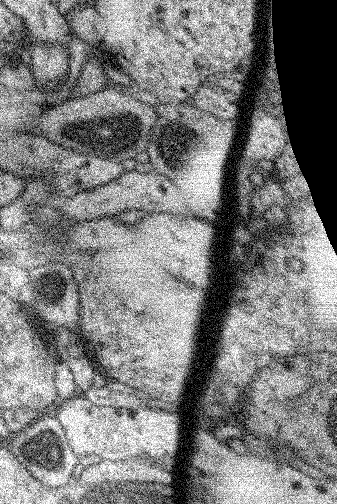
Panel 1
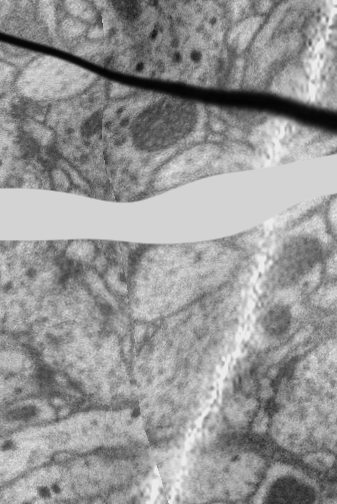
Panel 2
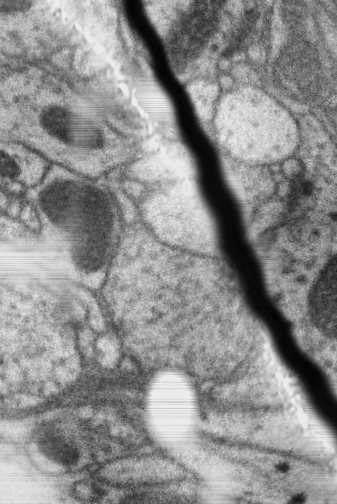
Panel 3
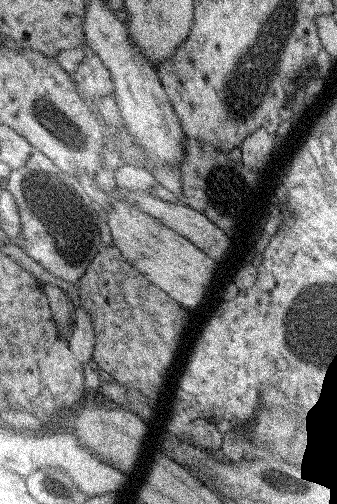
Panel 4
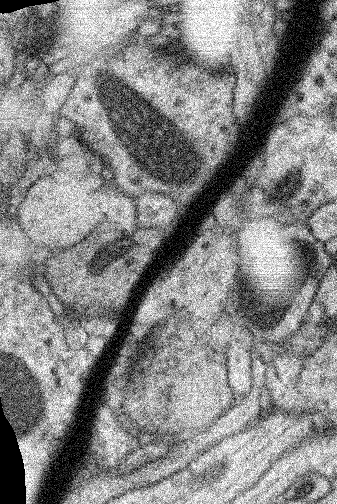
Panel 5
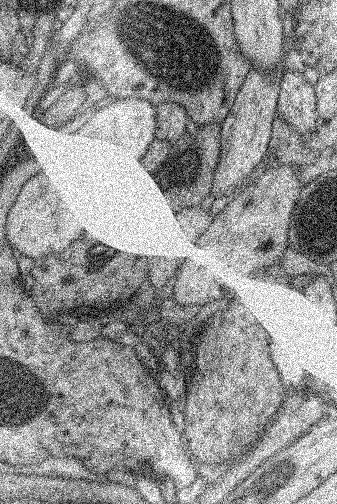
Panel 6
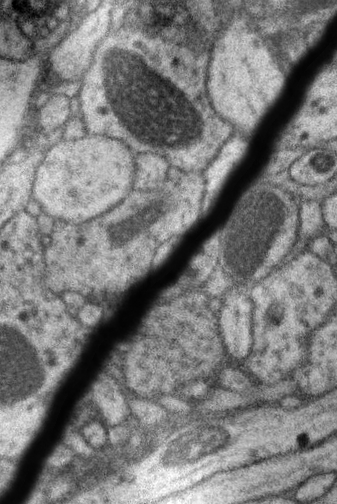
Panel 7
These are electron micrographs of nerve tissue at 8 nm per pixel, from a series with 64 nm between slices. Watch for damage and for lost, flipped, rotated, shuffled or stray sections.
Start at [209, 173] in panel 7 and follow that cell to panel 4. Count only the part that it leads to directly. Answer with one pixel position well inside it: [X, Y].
[146, 107]

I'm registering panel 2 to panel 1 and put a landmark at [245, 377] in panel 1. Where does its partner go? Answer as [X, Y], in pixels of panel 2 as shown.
[46, 354]

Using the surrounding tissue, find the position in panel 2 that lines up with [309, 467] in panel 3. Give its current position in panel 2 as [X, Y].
[70, 459]

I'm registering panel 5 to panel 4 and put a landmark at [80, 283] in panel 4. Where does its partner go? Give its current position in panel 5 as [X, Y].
[262, 348]

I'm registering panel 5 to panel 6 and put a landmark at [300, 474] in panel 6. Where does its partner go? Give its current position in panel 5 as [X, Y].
[245, 470]

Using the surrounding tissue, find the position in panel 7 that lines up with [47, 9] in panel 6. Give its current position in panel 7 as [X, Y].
[44, 7]

